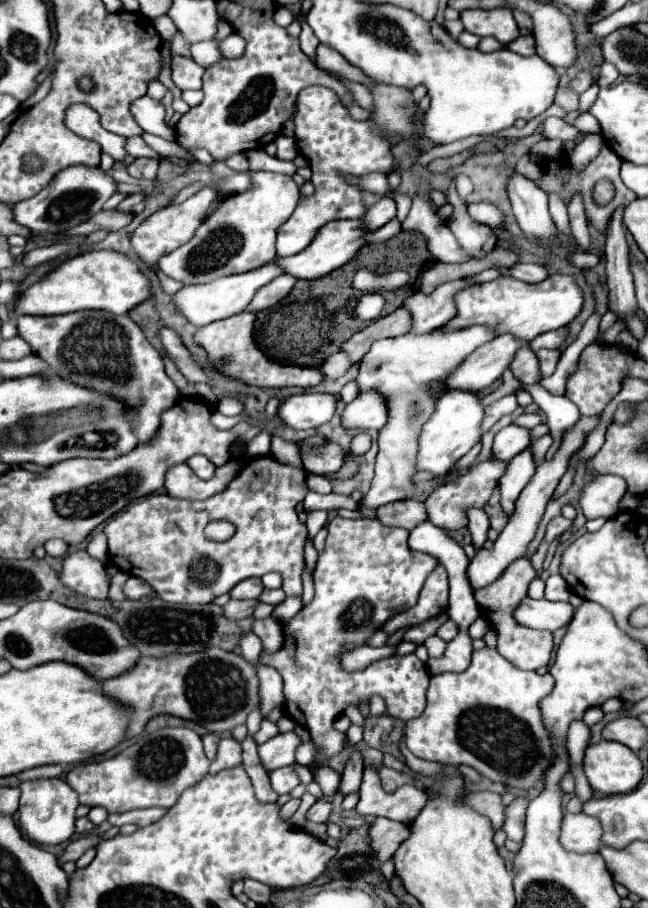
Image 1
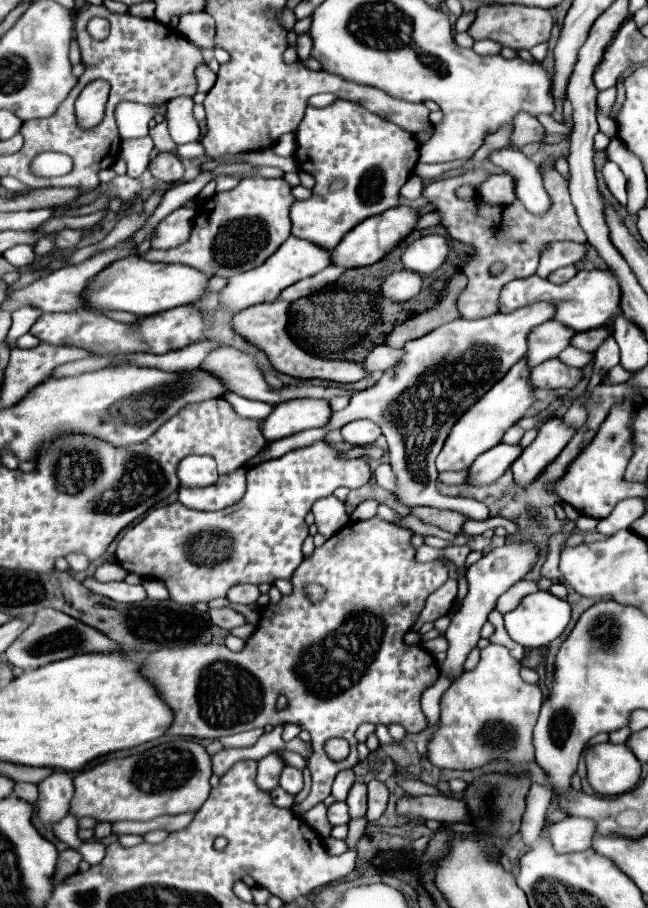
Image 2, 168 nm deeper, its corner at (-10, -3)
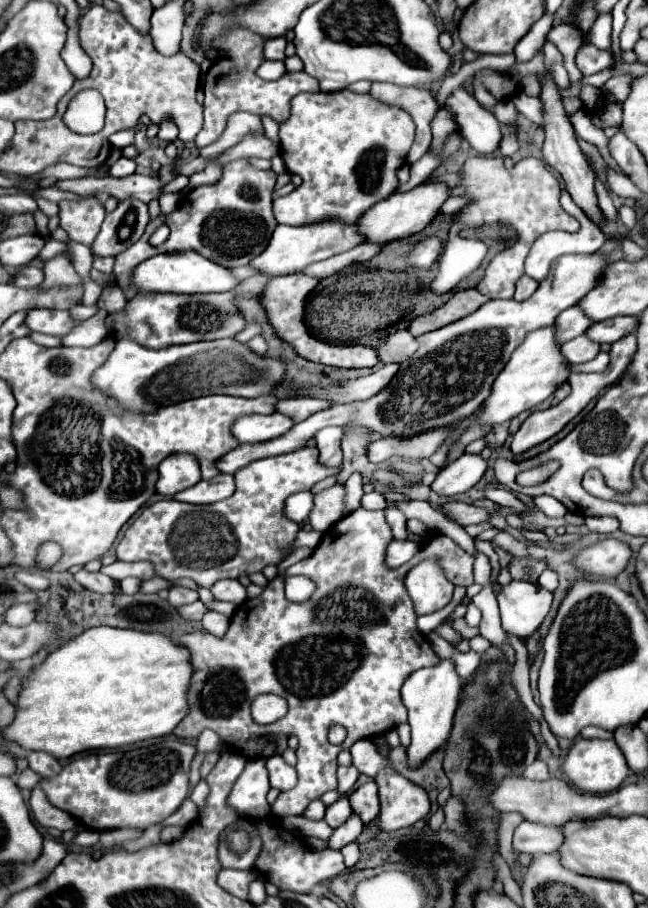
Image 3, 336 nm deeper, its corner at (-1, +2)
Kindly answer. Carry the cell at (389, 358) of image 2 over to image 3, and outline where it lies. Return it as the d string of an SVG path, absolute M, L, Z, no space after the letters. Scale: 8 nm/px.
M396 331L386 337L386 341L376 349L380 363L402 363L406 357L414 353L414 337L408 331Z

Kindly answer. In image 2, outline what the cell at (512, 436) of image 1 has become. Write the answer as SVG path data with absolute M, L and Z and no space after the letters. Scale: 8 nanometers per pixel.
M497 444L491 450L483 452L467 470L467 484L469 486L487 486L493 484L503 472L519 458L521 446L509 446L509 444Z

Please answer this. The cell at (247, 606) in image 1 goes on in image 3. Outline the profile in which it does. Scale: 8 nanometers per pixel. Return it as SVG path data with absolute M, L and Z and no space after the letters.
M196 601L196 603L190 603L190 605L178 607L178 613L180 613L184 619L200 621L200 619L204 617L204 613L208 613L208 607L206 607L202 601Z

